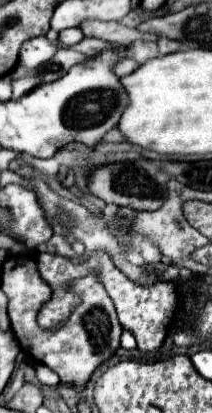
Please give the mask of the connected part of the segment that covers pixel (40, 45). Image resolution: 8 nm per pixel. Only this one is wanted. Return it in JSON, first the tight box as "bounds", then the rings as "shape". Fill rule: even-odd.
{"bounds":[19,37,65,69],"shape":[[[47,37],[29,39],[29,41],[23,43],[23,47],[21,47],[19,61],[21,61],[27,69],[35,69],[37,65],[45,63],[47,59],[51,59],[57,49],[63,49],[63,47],[65,47],[65,45],[61,45],[59,39],[57,39],[55,43],[49,43]],[[29,57],[31,57],[31,61],[29,61]]]}

